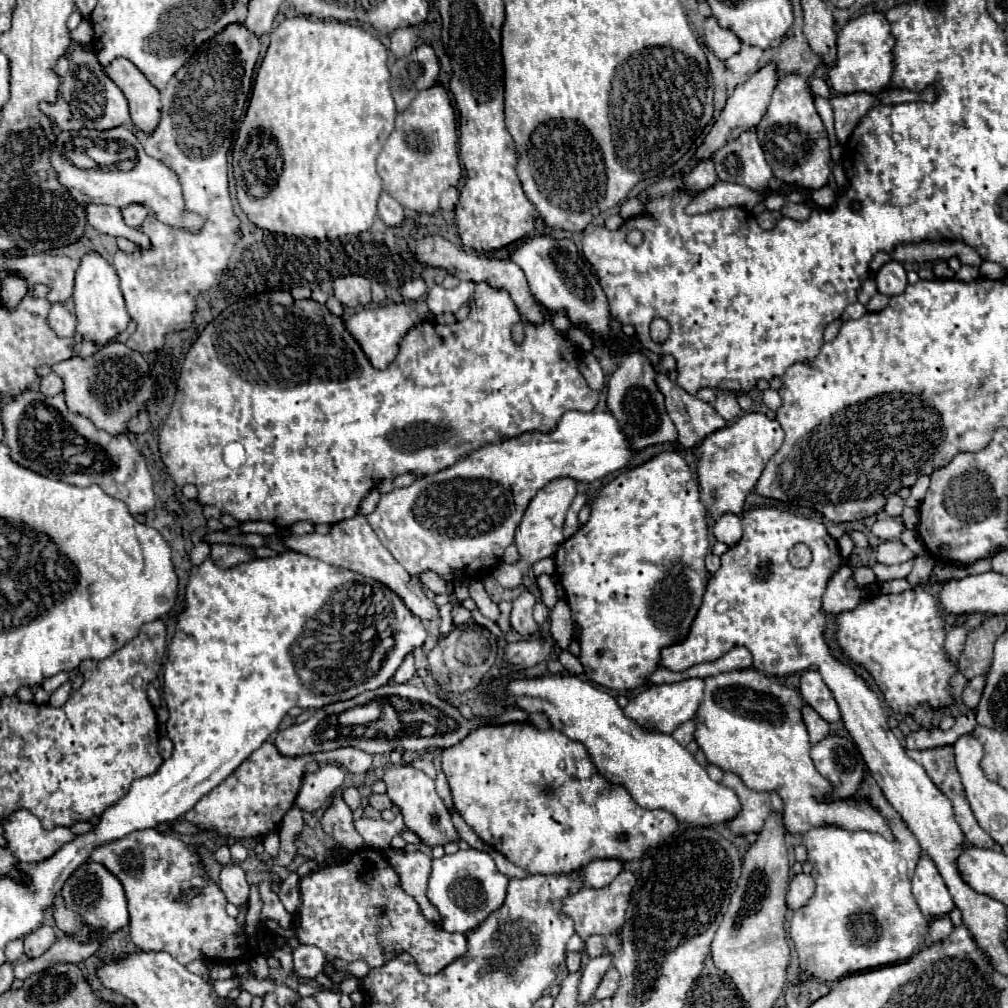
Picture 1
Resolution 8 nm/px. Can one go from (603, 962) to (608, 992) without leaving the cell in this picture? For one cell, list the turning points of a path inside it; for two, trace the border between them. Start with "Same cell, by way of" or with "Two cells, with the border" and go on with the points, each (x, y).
Two cells, with the border (596, 1000), (594, 992), (596, 991), (598, 984), (602, 981), (602, 978), (605, 976), (605, 973), (611, 967), (613, 967)

